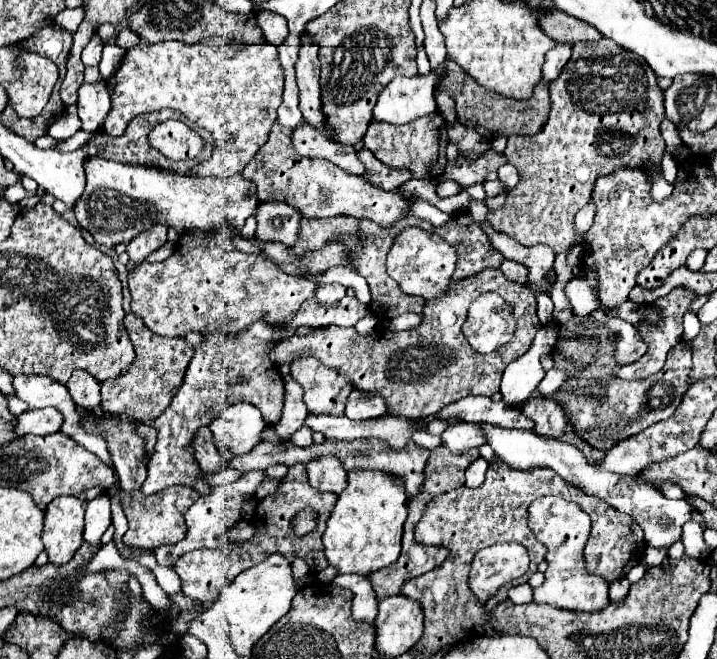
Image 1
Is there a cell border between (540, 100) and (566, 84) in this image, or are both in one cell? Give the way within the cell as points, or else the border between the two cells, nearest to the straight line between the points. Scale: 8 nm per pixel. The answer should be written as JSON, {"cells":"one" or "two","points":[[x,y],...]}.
{"cells":"two","points":[[507,137],[513,135],[534,135],[542,131],[551,108],[549,83]]}

